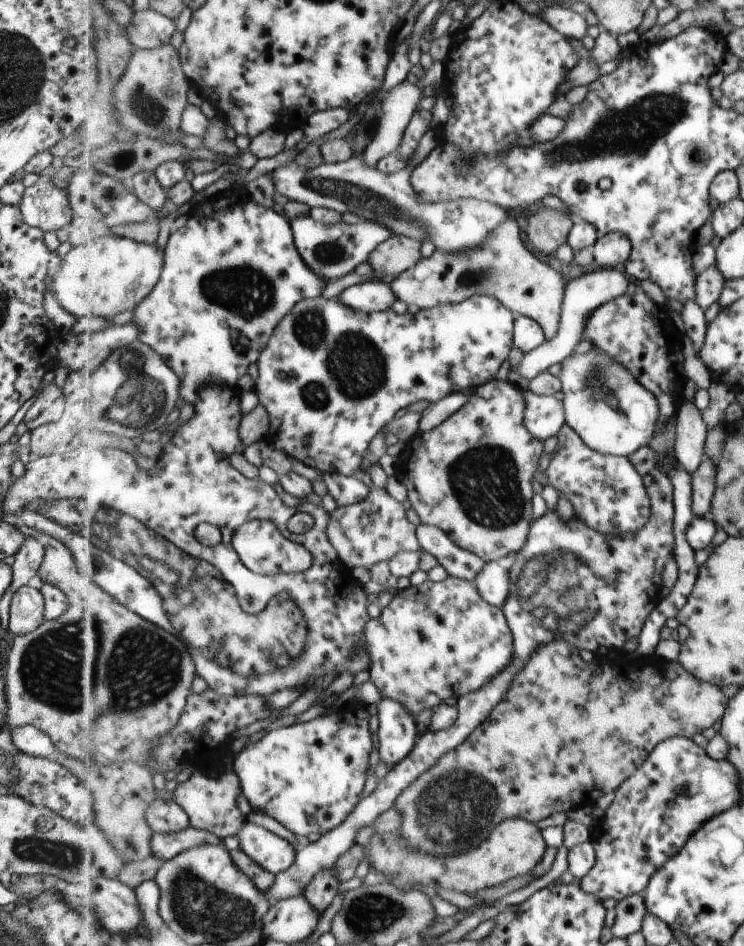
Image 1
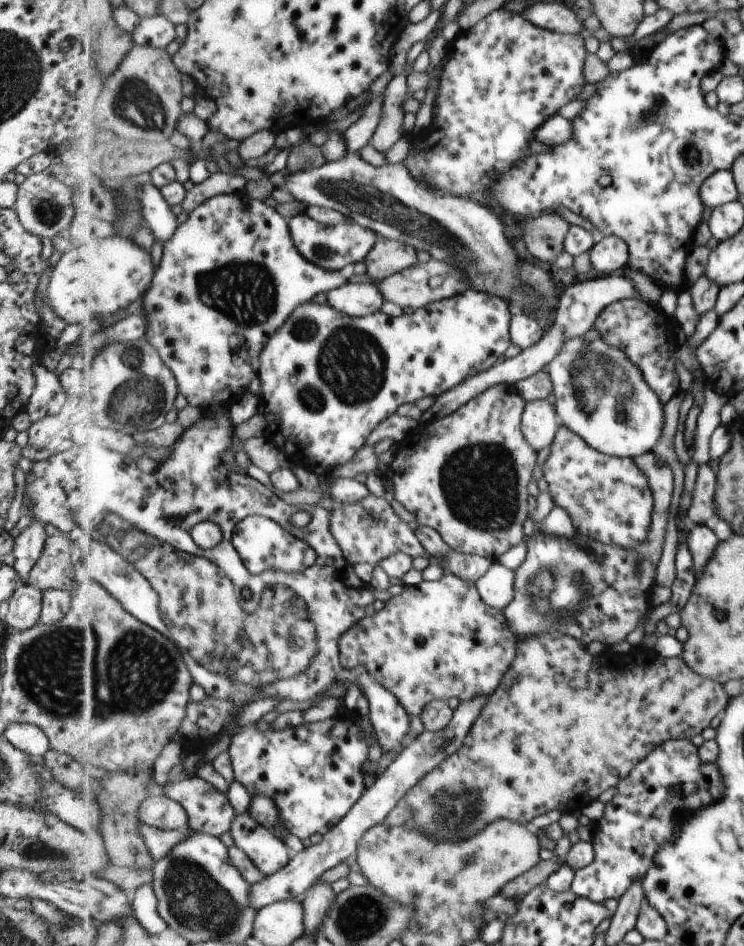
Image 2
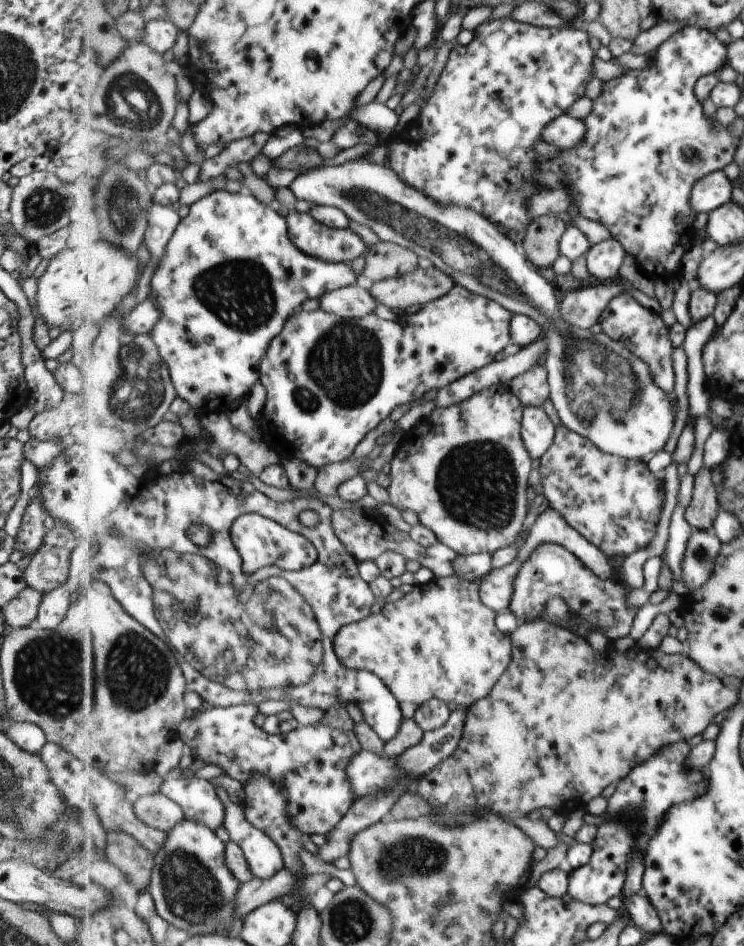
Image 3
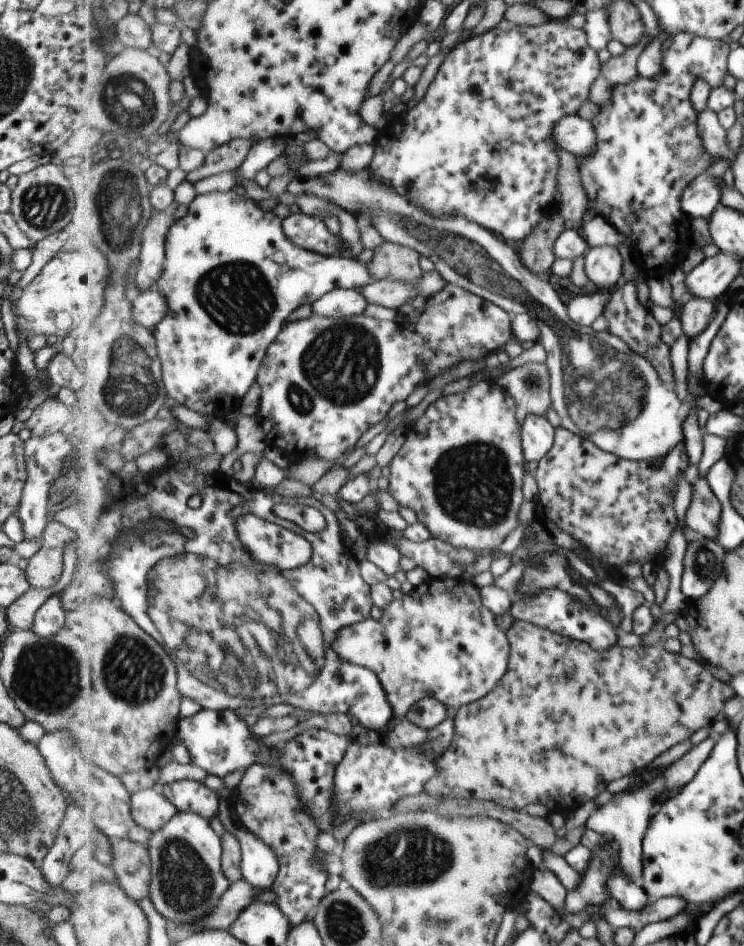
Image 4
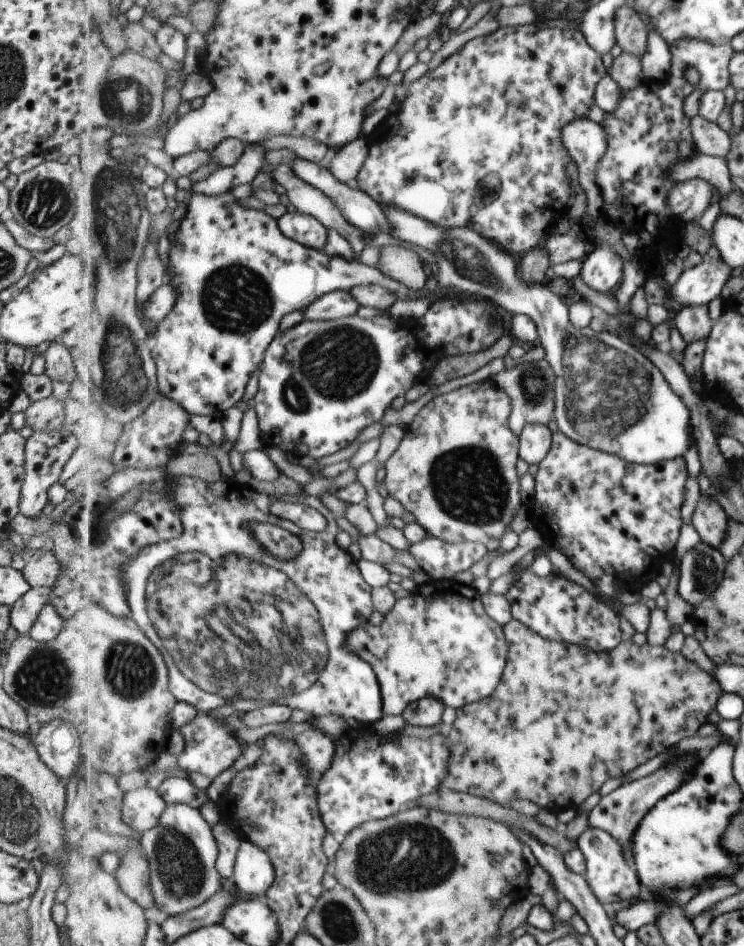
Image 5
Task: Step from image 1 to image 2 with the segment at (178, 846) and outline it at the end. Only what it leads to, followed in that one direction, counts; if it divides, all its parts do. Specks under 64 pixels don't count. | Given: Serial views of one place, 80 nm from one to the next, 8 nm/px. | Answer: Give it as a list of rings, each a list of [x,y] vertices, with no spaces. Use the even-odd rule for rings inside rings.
[[[142,823],[139,824],[139,830],[141,830],[146,846],[155,862],[165,858],[167,854],[171,854],[171,850],[177,848],[179,842],[183,842],[189,836],[189,828],[184,831],[162,830]]]

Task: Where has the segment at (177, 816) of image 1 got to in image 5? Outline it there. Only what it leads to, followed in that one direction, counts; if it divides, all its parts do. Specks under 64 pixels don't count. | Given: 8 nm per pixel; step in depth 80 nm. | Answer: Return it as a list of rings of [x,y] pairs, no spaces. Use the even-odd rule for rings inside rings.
[[[145,787],[126,793],[123,818],[127,824],[141,832],[154,829],[168,809],[168,802],[158,790]]]

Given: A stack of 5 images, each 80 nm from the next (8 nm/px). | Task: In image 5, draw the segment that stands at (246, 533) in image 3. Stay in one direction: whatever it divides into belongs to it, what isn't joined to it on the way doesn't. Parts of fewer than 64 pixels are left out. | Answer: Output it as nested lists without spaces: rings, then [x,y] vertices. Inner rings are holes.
[[[253,521],[248,528],[254,537],[279,560],[296,559],[304,551],[300,536],[276,524]]]

